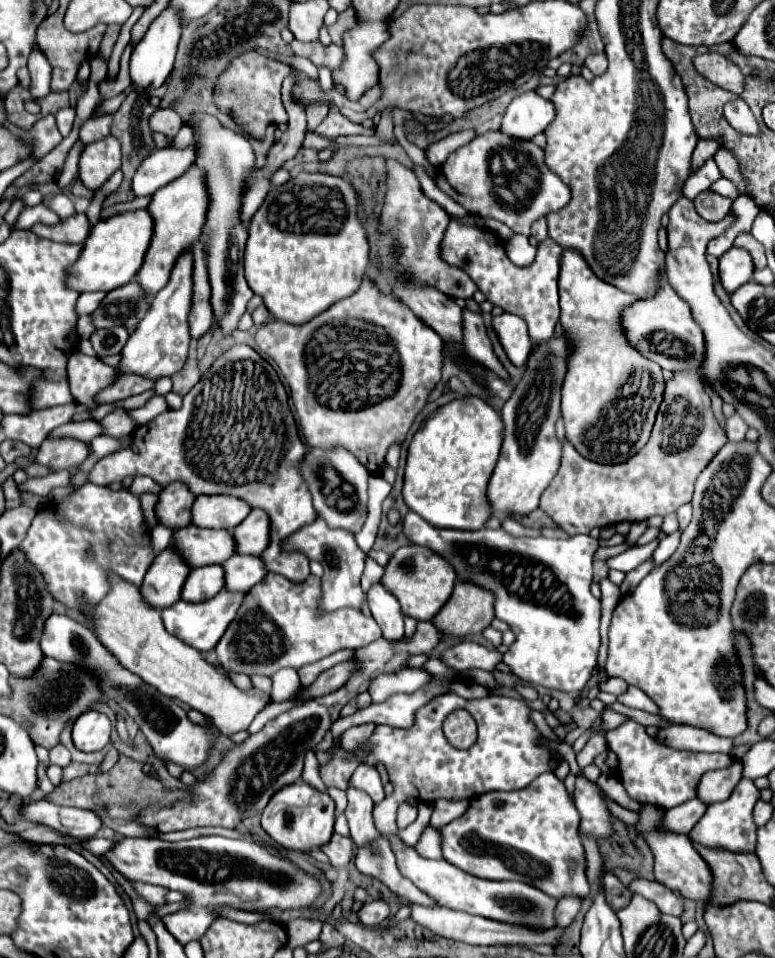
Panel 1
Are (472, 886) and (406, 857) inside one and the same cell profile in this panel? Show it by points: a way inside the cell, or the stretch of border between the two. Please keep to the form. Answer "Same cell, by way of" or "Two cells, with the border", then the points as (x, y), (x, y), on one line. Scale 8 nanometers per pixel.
Same cell, by way of (453, 877)

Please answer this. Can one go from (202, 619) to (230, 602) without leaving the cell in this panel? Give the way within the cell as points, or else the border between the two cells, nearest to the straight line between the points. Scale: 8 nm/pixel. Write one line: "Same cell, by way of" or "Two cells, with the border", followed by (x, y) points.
Same cell, by way of (216, 608)

